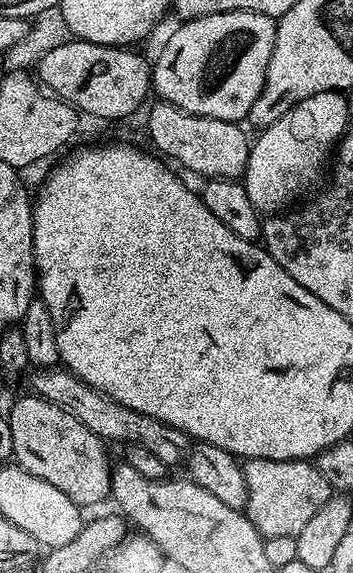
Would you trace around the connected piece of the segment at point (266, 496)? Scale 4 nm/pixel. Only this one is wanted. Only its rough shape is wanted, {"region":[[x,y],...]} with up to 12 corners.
{"region":[[312,462],[242,468],[264,538],[294,537],[332,497]]}

